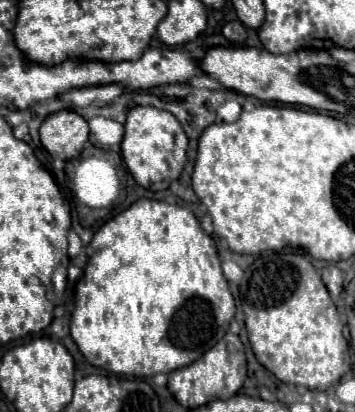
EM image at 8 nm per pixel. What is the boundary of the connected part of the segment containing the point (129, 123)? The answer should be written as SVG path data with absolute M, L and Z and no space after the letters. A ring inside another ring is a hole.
M134 106L128 112L126 120L126 134L122 140L122 156L124 164L132 172L134 180L152 190L166 190L170 182L178 180L178 176L184 170L184 164L188 160L188 138L182 130L182 124L166 110L154 108L154 106Z

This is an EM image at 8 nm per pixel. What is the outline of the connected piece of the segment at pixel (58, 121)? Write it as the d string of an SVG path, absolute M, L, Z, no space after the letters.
M58 110L50 114L40 126L40 142L54 156L72 160L82 154L90 136L88 122L74 110Z

